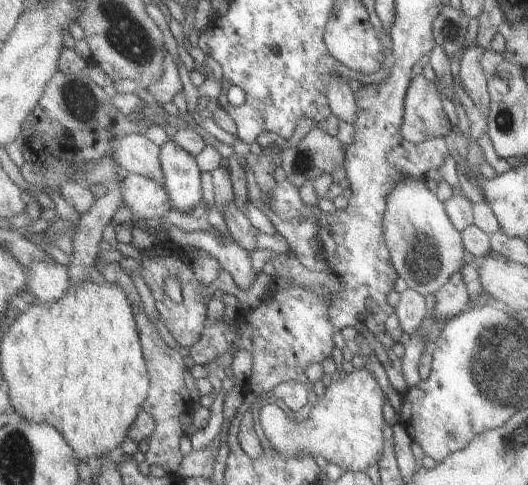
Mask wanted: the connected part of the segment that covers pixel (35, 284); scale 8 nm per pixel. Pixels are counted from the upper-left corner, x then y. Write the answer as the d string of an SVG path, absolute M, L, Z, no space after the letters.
M34 261L24 268L32 277L29 292L42 302L61 301L72 286L70 266Z

